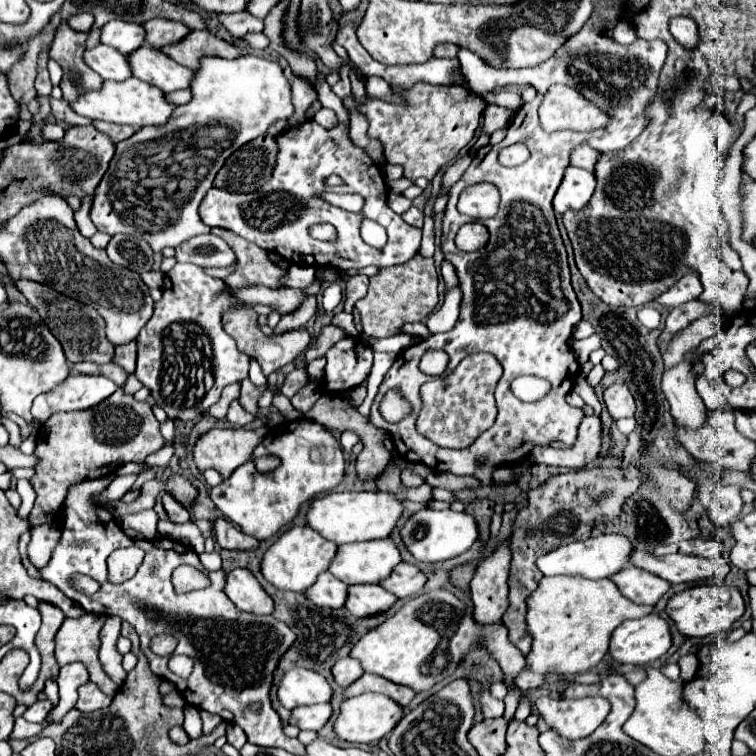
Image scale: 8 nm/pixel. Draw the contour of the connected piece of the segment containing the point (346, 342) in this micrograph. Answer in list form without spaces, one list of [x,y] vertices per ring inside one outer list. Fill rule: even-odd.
[[[351,336],[341,338],[327,354],[321,390],[325,394],[343,394],[365,382],[372,367],[374,351],[370,346]]]

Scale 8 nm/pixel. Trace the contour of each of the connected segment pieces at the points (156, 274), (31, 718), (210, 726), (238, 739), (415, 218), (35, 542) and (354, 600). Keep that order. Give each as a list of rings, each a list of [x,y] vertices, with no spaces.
[[[149,271],[141,275],[143,282],[148,288],[161,288],[164,281],[164,274],[161,271]]]
[[[37,700],[31,708],[27,708],[27,712],[23,714],[23,718],[27,722],[37,722],[37,724],[43,724],[47,712],[51,710],[51,702],[49,700]]]
[[[200,710],[200,717],[203,724],[203,733],[210,734],[224,720],[217,714],[211,714],[205,710]]]
[[[227,724],[227,742],[233,744],[233,746],[239,750],[239,748],[247,742],[247,736],[245,736],[245,732],[243,732],[239,726]]]
[[[411,206],[401,218],[403,218],[407,224],[411,224],[411,226],[423,228],[423,220],[425,220],[425,216],[423,216],[423,210],[417,208],[417,206]]]
[[[55,522],[35,526],[31,530],[31,542],[29,542],[29,560],[35,564],[35,568],[41,568],[41,564],[49,562],[53,544],[57,544],[61,536],[61,528]]]
[[[361,584],[349,588],[345,608],[353,612],[353,616],[371,616],[389,610],[395,600],[397,598],[393,598],[393,594],[383,590],[379,584]]]

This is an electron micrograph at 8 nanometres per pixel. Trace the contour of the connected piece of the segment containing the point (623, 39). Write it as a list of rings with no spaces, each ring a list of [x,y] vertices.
[[[621,20],[613,31],[613,39],[619,44],[631,44],[637,37],[630,24],[625,20]]]

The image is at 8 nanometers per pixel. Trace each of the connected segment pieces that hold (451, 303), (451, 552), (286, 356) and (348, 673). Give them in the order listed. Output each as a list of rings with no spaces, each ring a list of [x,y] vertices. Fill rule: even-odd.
[[[453,286],[453,288],[447,290],[443,306],[429,316],[429,320],[427,320],[429,332],[431,334],[449,332],[455,326],[455,322],[457,322],[459,304],[461,304],[461,290],[459,290],[459,286]]]
[[[423,508],[409,516],[399,530],[405,548],[413,554],[419,562],[441,562],[463,554],[475,540],[477,540],[477,524],[465,512],[453,510],[431,510]]]
[[[229,308],[229,310],[223,312],[223,328],[225,328],[225,332],[227,332],[231,338],[235,338],[237,348],[239,348],[241,352],[245,352],[247,356],[255,358],[255,360],[259,362],[263,374],[269,376],[269,374],[275,372],[277,368],[289,364],[289,362],[295,360],[299,354],[303,354],[305,348],[307,348],[309,342],[311,342],[311,336],[309,336],[309,332],[307,332],[305,328],[267,336],[267,334],[263,334],[263,332],[259,330],[257,318],[259,318],[259,316],[257,316],[255,310],[251,312],[249,308]]]
[[[341,658],[341,660],[335,662],[335,666],[331,668],[331,672],[333,672],[333,680],[341,688],[347,688],[351,682],[355,682],[363,674],[363,668],[353,658]]]

